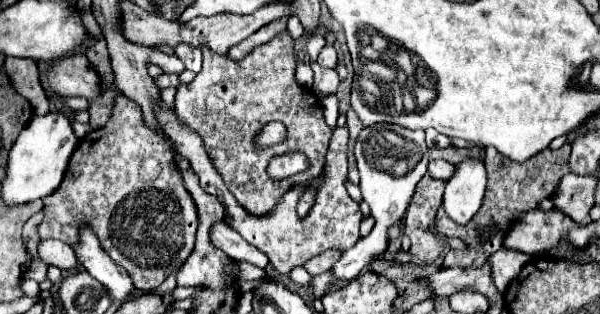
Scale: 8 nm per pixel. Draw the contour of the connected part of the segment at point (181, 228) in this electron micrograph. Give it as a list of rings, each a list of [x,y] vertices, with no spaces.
[[[122,95],[116,98],[110,120],[104,128],[92,130],[78,146],[70,160],[70,168],[56,192],[44,200],[44,220],[38,226],[40,240],[56,238],[70,246],[78,244],[82,226],[90,226],[108,256],[122,266],[140,292],[158,288],[172,272],[176,272],[194,250],[198,216],[190,194],[186,192],[178,170],[174,168],[168,144],[142,124],[142,110],[134,100]]]

